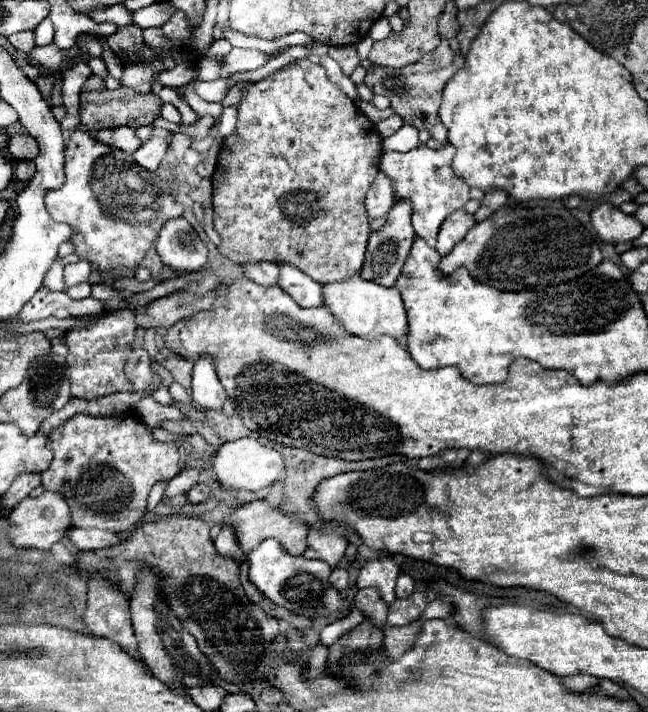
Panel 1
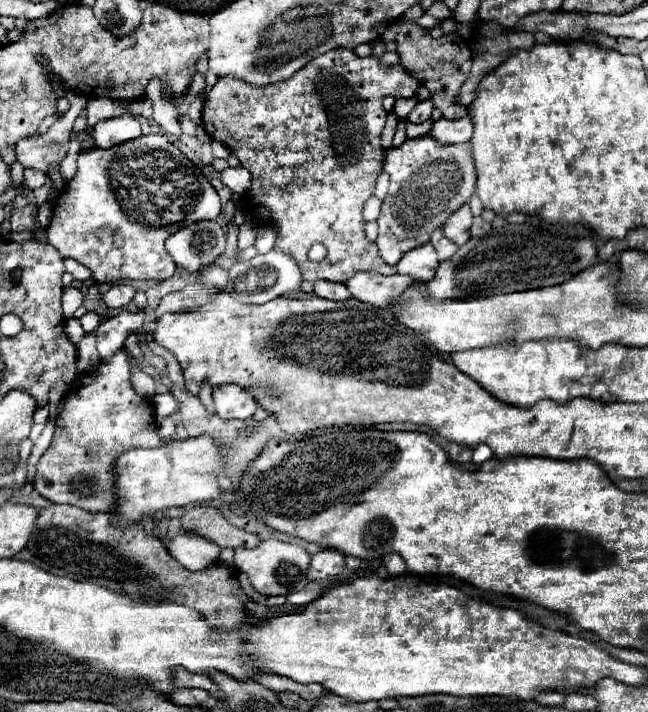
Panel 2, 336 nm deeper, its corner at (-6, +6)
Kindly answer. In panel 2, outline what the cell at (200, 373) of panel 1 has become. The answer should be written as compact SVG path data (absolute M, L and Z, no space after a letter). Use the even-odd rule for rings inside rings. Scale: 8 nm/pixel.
M235 384L215 388L213 398L215 398L215 412L222 419L247 420L258 408L255 398Z

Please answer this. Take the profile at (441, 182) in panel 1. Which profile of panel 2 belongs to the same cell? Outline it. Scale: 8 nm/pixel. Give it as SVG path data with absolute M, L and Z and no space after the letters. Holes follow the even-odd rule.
M435 230L435 234L431 234L431 244L433 244L433 248L437 250L441 262L447 260L447 258L451 258L451 256L457 252L457 248L459 248L459 246L453 244L449 238L445 238L441 230Z

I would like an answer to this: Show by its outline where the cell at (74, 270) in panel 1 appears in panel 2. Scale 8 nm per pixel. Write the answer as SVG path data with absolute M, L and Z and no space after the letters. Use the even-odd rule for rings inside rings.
M69 286L63 290L63 316L71 318L75 314L75 310L83 304L83 292Z

